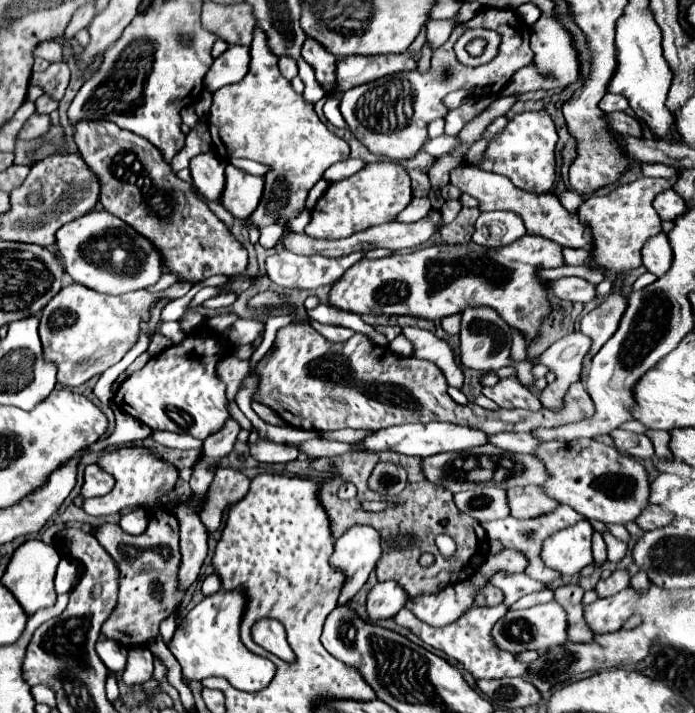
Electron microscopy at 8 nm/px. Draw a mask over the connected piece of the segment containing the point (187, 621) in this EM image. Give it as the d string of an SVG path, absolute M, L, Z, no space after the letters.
M219 591L205 597L199 609L191 609L179 623L173 639L169 641L171 653L177 657L183 669L183 679L203 681L205 677L225 677L239 691L261 691L275 677L275 665L267 659L251 653L239 639L239 623L243 617L245 597L243 593Z

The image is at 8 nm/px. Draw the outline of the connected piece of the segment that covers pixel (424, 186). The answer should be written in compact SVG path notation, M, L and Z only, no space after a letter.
M413 169L413 171L409 171L409 177L411 177L411 187L413 187L413 197L427 197L427 193L431 189L427 173Z

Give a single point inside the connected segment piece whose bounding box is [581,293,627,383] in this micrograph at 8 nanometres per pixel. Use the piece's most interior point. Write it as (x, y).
(599, 324)

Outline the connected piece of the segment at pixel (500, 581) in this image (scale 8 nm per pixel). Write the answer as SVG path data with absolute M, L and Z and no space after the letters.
M517 573L517 575L495 575L491 583L503 591L503 595L505 595L503 603L507 603L507 605L515 603L517 599L521 599L527 593L533 593L533 591L539 591L539 589L545 587L541 581L529 579L525 573Z

